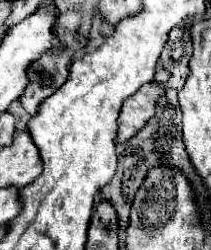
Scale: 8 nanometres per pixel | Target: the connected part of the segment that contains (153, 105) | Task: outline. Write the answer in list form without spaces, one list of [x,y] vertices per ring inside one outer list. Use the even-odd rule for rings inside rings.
[[[149,82],[123,102],[119,114],[119,142],[127,142],[129,138],[133,138],[147,124],[147,120],[153,118],[157,110],[157,100],[163,94],[165,88],[161,84]]]

